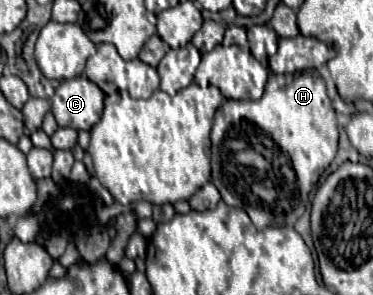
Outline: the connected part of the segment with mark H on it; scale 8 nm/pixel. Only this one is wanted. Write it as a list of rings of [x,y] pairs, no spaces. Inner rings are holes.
[[[311,69],[295,75],[271,75],[259,101],[225,99],[217,109],[211,131],[211,183],[219,189],[223,201],[243,209],[259,231],[269,225],[291,227],[305,213],[309,193],[319,175],[335,159],[337,141],[335,111],[319,73]],[[257,139],[261,139],[261,149],[269,149],[271,165],[281,169],[259,173],[237,163],[235,153],[247,147],[255,149]]]

